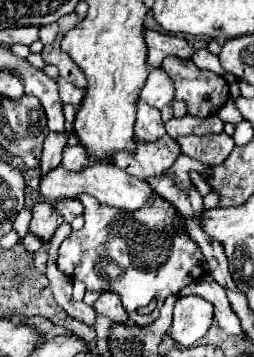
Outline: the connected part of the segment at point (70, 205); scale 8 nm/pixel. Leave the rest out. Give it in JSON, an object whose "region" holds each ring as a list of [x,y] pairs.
{"region":[[[60,199],[54,203],[54,209],[64,217],[66,223],[72,223],[74,217],[82,213],[82,203],[78,199]]]}

